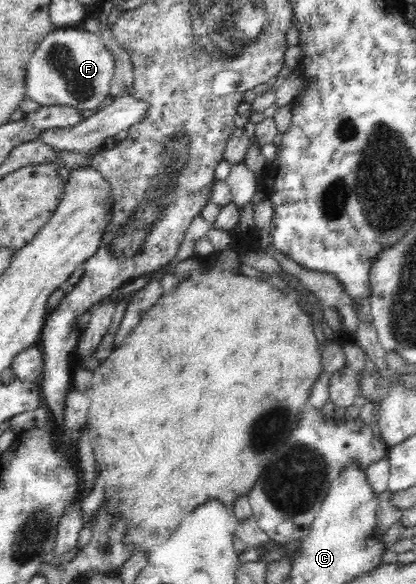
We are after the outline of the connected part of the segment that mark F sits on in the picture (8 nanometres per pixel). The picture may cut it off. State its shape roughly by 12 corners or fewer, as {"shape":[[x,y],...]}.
{"shape":[[47,32],[29,59],[25,96],[93,110],[115,58],[99,33]]}

